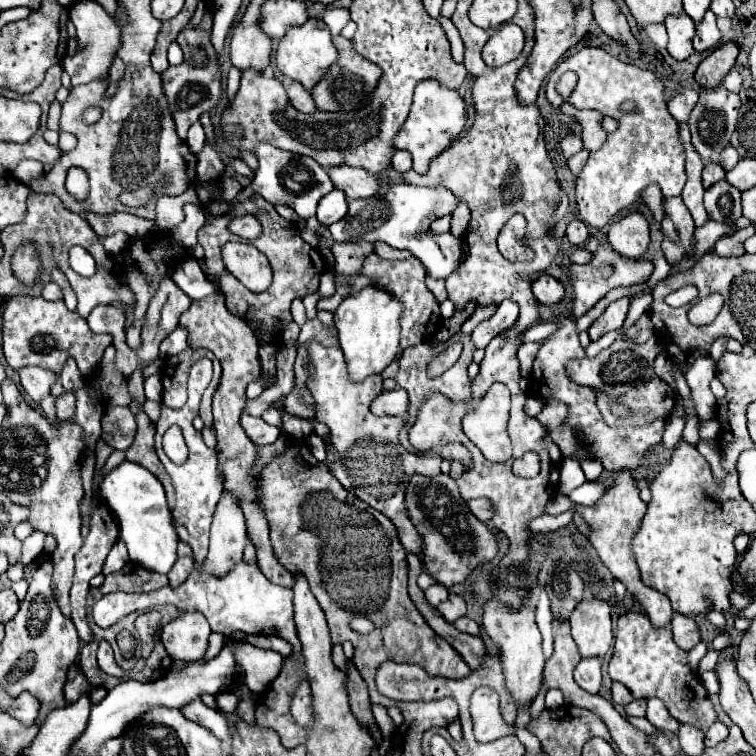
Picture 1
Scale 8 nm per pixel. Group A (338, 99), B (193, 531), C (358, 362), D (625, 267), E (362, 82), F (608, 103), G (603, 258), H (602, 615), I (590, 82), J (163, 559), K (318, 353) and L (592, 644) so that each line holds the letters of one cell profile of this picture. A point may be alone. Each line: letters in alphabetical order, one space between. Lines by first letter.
A E
B
C
D G
F I
H L
J
K

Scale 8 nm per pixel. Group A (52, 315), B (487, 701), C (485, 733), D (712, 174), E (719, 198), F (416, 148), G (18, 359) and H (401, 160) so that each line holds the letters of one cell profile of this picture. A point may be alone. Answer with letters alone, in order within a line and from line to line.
A G
B C
D
E
F
H

